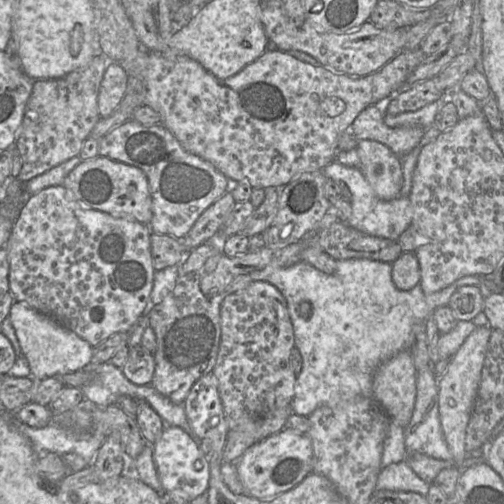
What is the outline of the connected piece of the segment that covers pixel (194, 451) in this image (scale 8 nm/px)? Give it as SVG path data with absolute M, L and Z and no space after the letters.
M165 426L160 438L151 446L159 480L165 492L177 492L191 502L207 492L210 478L209 463L197 440L183 428Z

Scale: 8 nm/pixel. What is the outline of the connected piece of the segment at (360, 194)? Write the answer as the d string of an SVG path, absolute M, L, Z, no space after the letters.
M336 160L328 164L323 173L327 179L344 182L351 193L352 214L345 222L352 228L370 236L397 241L399 236L411 225L413 210L409 196L385 201L377 197L374 190L357 167L344 166Z

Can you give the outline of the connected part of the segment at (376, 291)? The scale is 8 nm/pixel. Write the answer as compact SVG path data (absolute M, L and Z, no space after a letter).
M347 259L336 260L336 271L333 274L326 274L304 261L300 261L292 266L284 268L267 267L263 270L253 271L249 274L252 278L252 281L266 281L274 285L282 293L287 302L287 308L289 311L294 331L295 347L299 350L302 357L302 369L296 378L294 386L294 397L291 401L291 407L294 414L308 417L320 406L323 406L327 403L339 403L341 401L347 401L356 396L363 396L374 399L372 391L372 382L375 371L382 363L389 360L398 352L404 349L409 349L411 342L411 334L413 332L414 327L419 324L425 324L429 314L433 313L436 308L446 306L447 303L449 303L451 296L460 287L466 285L480 286L481 282L479 281L483 280L484 278L490 278L478 275L465 276L456 280L454 283L438 292L426 295L423 292L420 284L417 284L415 287L408 291L401 291L397 289L392 281L391 271L392 266L390 263L369 259Z

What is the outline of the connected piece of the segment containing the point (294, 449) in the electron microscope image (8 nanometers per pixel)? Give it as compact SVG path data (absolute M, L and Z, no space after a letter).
M284 427L248 448L236 462L236 468L245 494L263 499L294 488L313 472L313 462L313 446L308 434Z

